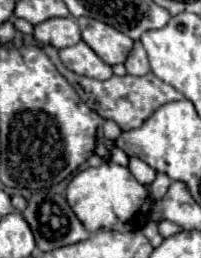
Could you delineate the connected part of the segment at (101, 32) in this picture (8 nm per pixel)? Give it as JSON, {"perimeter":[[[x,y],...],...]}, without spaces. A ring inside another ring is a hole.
{"perimeter":[[[78,18],[76,20],[80,30],[82,30],[82,40],[110,66],[114,64],[124,64],[128,50],[132,48],[132,40],[118,32],[116,28],[98,22],[94,18]]]}

